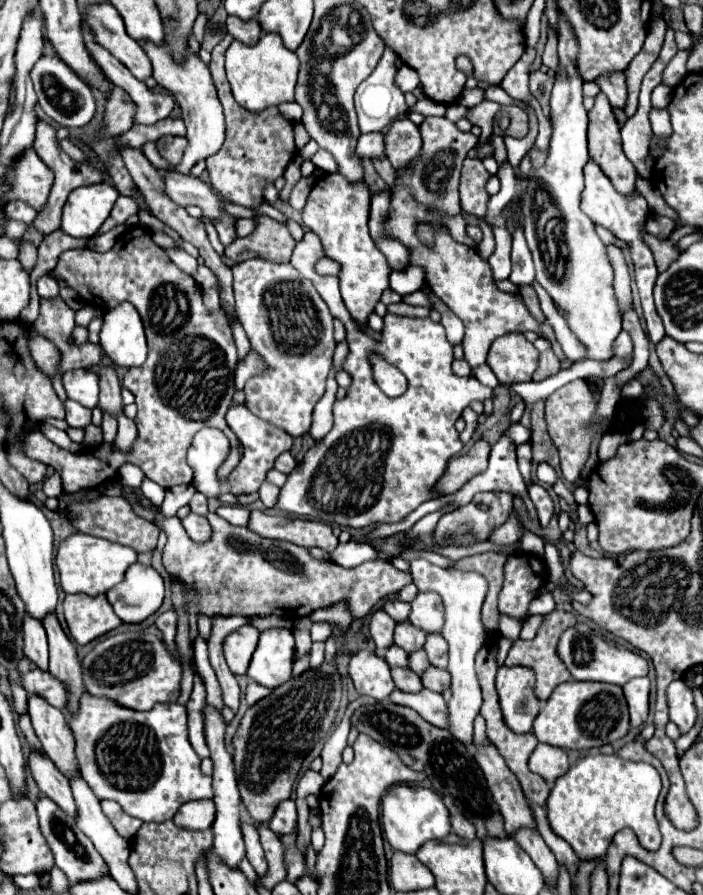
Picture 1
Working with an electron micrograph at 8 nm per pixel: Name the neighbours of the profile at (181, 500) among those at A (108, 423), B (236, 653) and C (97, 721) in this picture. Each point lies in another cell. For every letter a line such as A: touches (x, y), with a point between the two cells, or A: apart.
A: apart
B: apart
C: apart

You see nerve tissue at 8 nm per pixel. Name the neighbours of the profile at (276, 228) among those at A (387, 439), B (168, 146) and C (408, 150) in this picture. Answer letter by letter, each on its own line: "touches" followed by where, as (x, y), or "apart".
A: touches (292, 251)
B: apart
C: apart

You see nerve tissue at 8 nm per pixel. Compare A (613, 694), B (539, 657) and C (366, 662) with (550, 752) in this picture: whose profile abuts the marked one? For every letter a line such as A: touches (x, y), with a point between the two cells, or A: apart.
A: touches (555, 745)
B: apart
C: apart

